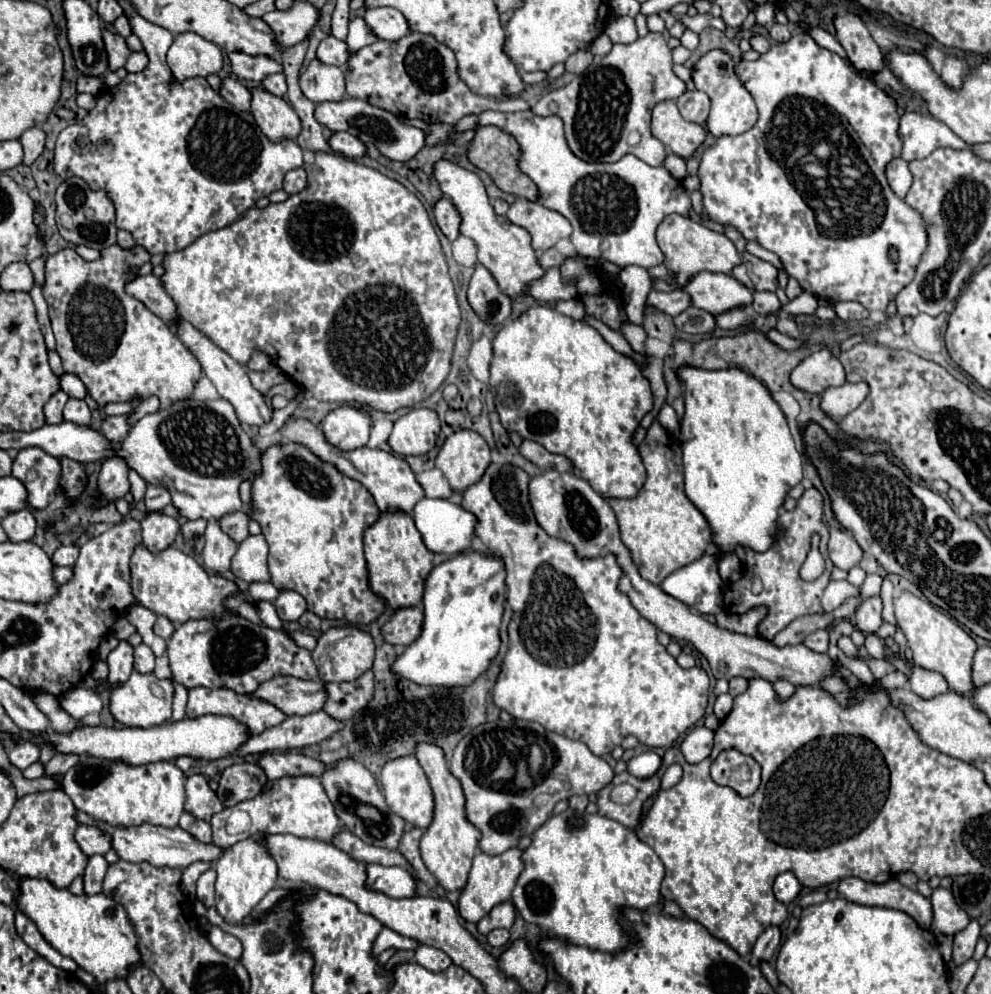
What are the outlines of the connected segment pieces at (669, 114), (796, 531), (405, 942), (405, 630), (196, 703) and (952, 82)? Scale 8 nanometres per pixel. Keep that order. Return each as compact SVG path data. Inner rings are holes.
M674 100L656 104L652 112L652 134L684 160L688 160L706 140L706 130L700 124L684 120Z
M810 486L804 490L802 498L798 500L798 504L792 512L782 510L782 514L778 518L778 532L774 536L772 546L766 552L754 552L750 548L744 548L744 552L746 552L744 576L738 582L732 582L724 590L724 606L732 614L746 614L750 608L760 606L760 604L768 606L768 616L758 626L758 632L764 640L772 640L784 626L788 626L792 620L796 620L800 616L824 612L820 606L820 598L830 582L830 572L832 572L834 564L828 560L826 544L828 544L830 532L828 532L828 526L824 524L822 518L824 518L824 498L814 486ZM812 534L820 536L820 552L826 558L826 570L818 580L804 582L800 578L798 570L800 570L800 566L806 560L806 554L810 550ZM756 576L760 576L760 580L764 584L760 594L752 594L752 582Z
M382 928L380 930L380 934L378 934L378 938L376 938L376 942L374 942L374 946L372 946L372 956L376 954L380 954L380 952L384 952L384 950L388 950L388 948L394 948L394 950L416 950L420 944L416 942L416 940L412 940L412 938L404 938L404 936L400 936L398 932L394 932L394 930L390 930L390 928Z
M404 608L394 612L382 626L384 640L398 646L410 646L422 632L424 612L422 608Z
M190 688L188 690L188 706L186 714L190 718L202 714L218 714L218 716L234 716L242 724L248 726L250 734L258 734L266 728L280 724L286 716L266 704L264 700L256 700L248 694L236 694L228 688Z
M946 56L946 66L940 72L942 82L952 88L952 90L960 90L964 80L962 80L962 70L964 70L964 62L954 58L954 56Z

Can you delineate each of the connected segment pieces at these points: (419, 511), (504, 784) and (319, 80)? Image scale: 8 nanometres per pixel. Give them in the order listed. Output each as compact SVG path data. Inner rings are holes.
M422 498L412 512L414 512L414 524L422 534L422 540L430 552L454 556L470 548L470 538L474 536L476 518L474 514L466 512L462 506L452 504L448 500L438 500L438 498Z
M498 720L474 728L474 732L470 732L470 736L464 736L458 748L454 750L450 772L462 782L466 794L466 816L482 832L480 850L490 856L514 848L522 836L530 836L534 828L538 828L538 824L544 824L548 820L558 800L566 800L574 794L600 792L614 780L612 766L604 758L592 754L592 750L584 742L570 740L562 734L550 732L540 724L528 720L512 720L512 722ZM540 794L550 800L544 804L536 804L534 800Z
M314 58L300 76L300 88L312 102L336 102L344 98L344 72Z

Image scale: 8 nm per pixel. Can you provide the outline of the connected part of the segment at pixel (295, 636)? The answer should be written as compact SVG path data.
M292 632L292 634L290 634L290 638L292 638L298 646L308 648L308 650L312 650L312 648L314 648L314 644L316 644L316 638L314 638L314 636L310 636L310 634L306 634L306 632Z

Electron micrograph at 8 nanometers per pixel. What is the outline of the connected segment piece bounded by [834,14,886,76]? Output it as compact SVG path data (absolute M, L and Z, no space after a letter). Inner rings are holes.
M838 16L834 20L836 26L836 38L844 46L848 60L858 72L866 74L878 74L886 64L884 64L884 54L880 46L872 40L870 32L866 30L864 22L854 16Z

